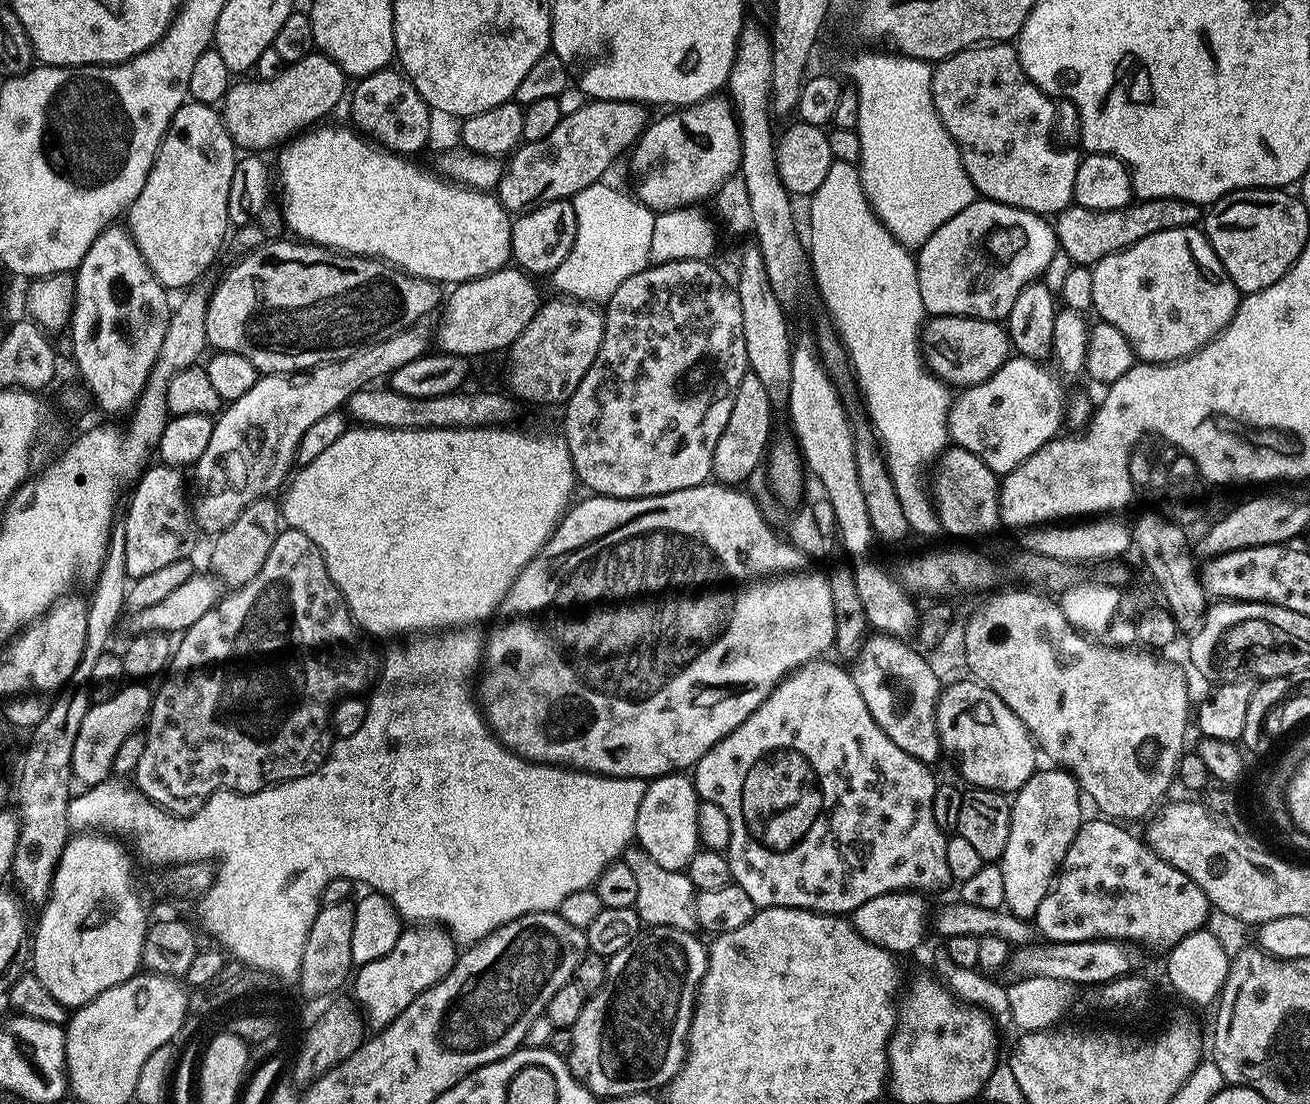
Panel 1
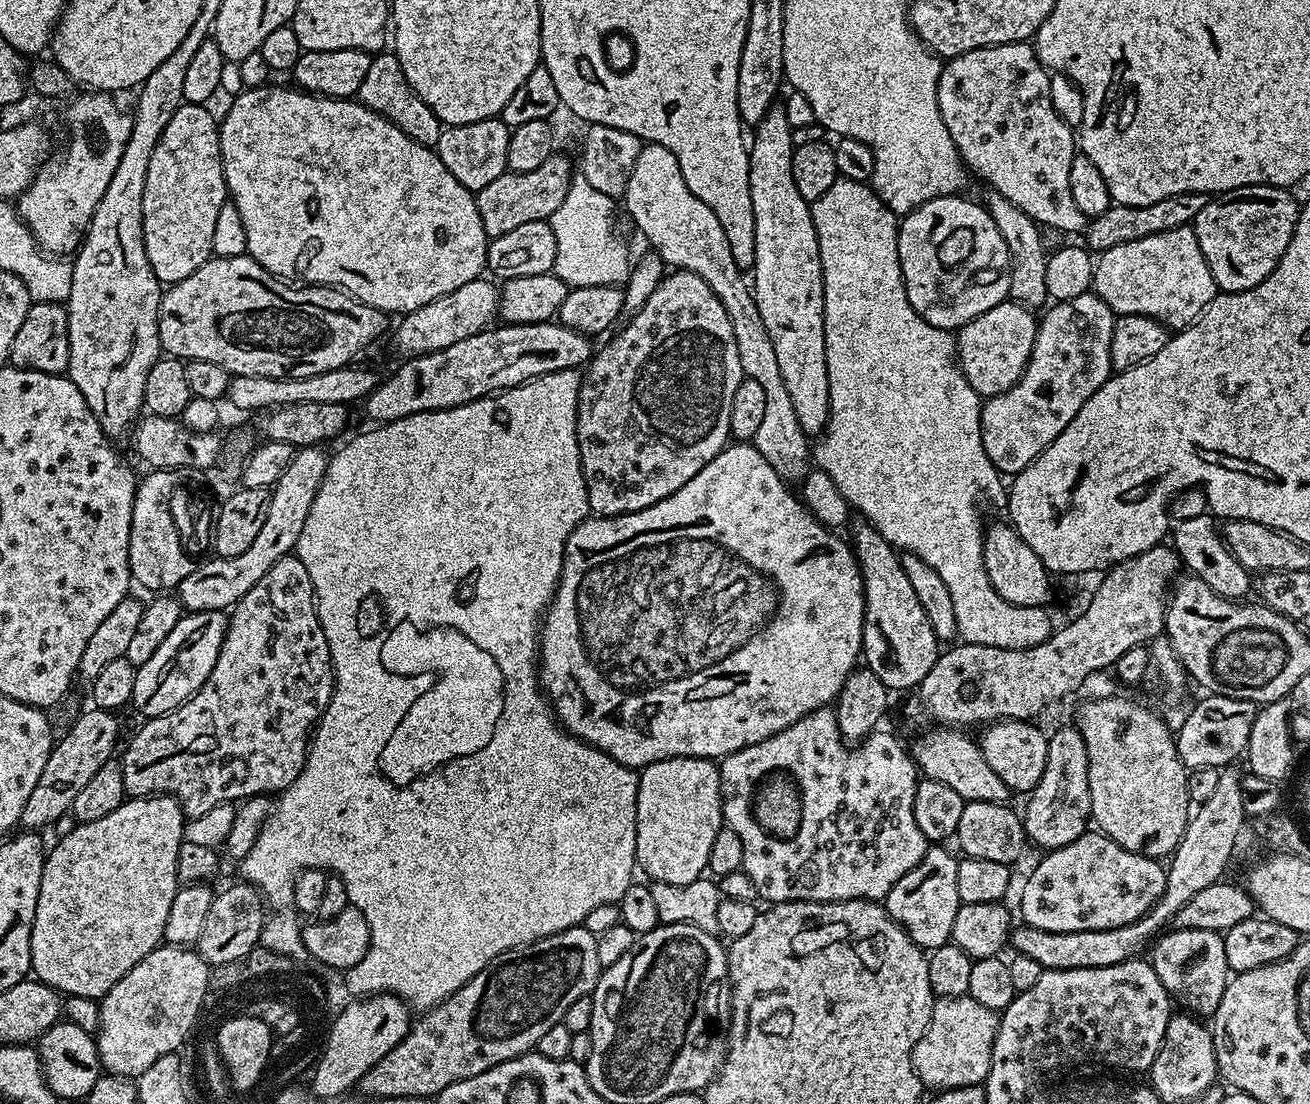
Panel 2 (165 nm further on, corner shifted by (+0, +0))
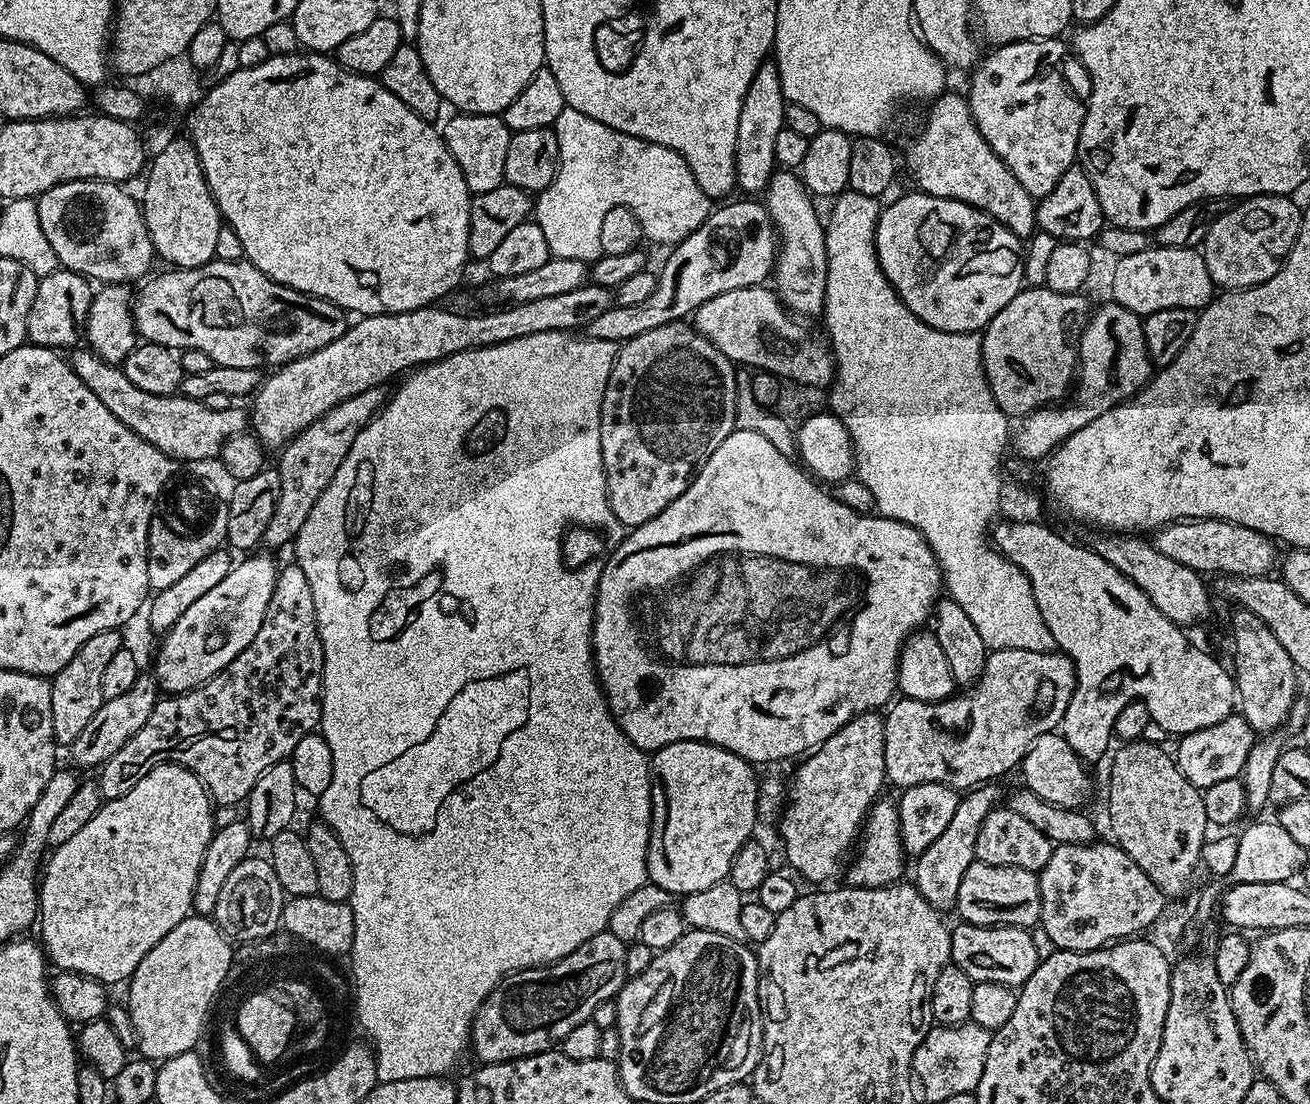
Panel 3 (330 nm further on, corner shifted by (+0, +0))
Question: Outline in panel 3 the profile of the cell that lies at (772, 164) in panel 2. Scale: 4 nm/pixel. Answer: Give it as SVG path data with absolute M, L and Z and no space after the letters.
M777 170L772 173L770 182L762 193L762 203L770 214L778 237L774 291L781 304L797 317L819 317L824 310L828 255L824 233L826 224L812 205L814 197L795 171Z

